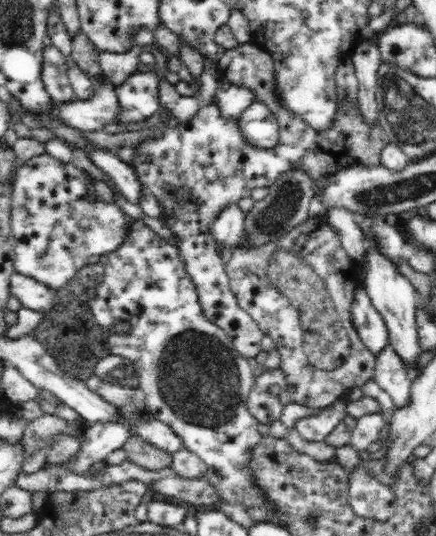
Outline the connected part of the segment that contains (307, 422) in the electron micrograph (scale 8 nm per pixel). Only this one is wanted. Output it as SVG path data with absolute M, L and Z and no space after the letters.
M336 400L331 406L321 409L318 415L301 418L295 423L295 429L300 436L310 442L322 442L326 435L336 428L343 418L346 418L346 402Z

